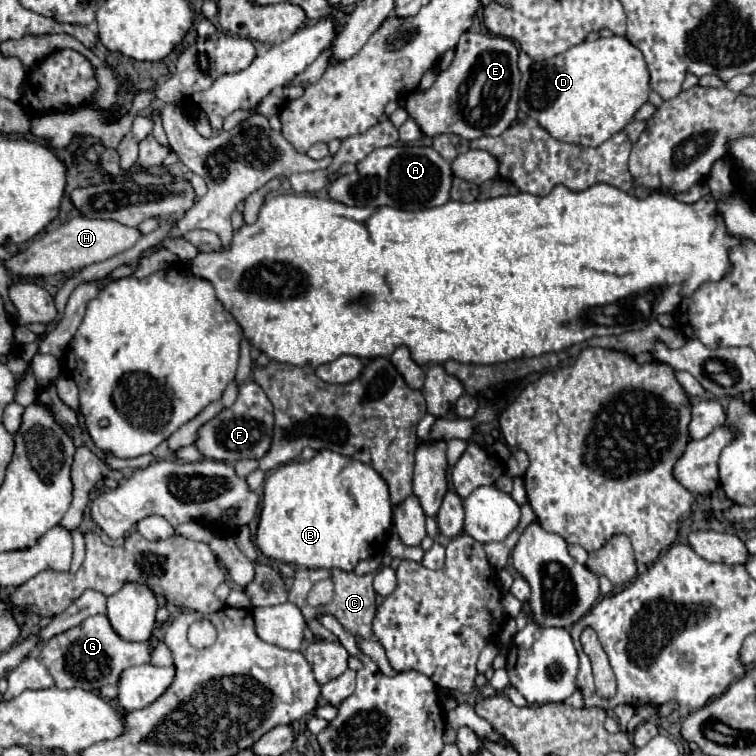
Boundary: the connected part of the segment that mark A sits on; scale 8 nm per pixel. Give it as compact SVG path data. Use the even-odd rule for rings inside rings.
M388 146L376 148L364 160L356 164L354 174L338 176L328 186L328 196L346 206L390 206L400 210L424 210L442 206L450 200L454 174L450 162L446 162L434 148L428 146Z

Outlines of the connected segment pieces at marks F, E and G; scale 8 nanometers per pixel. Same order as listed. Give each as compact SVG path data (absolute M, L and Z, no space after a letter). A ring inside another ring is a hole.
M244 382L240 386L240 394L236 402L214 416L198 430L198 440L194 446L204 458L222 460L222 462L238 462L244 458L262 458L272 442L272 406L270 406L270 434L268 434L268 398L264 390L256 382Z
M464 32L448 70L440 72L430 90L416 90L406 98L406 112L426 136L458 134L466 140L500 136L514 120L520 99L521 73L514 40L494 34Z
M104 614L86 618L80 626L70 628L42 646L42 662L50 670L58 688L82 688L96 692L106 684L116 684L124 668L146 664L150 660L150 642L126 642L110 626Z

